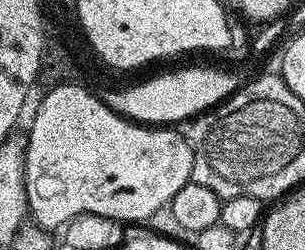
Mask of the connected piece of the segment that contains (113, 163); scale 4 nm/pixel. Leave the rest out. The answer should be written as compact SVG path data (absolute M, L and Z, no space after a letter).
M54 85L48 90L49 94L42 99L37 105L37 110L33 113L33 122L29 125L29 133L25 137L25 187L26 187L26 203L28 212L31 214L32 220L36 222L40 228L46 231L57 229L60 222L71 218L72 214L80 214L90 212L91 215L98 217L106 214L109 218L119 219L126 223L132 221L145 221L148 217L153 217L157 212L164 210L172 201L173 197L179 191L179 187L183 187L193 176L193 146L188 140L185 141L176 133L173 127L150 127L148 124L140 124L129 120L116 113L111 107L100 100L96 95L90 93L83 86L73 85Z

